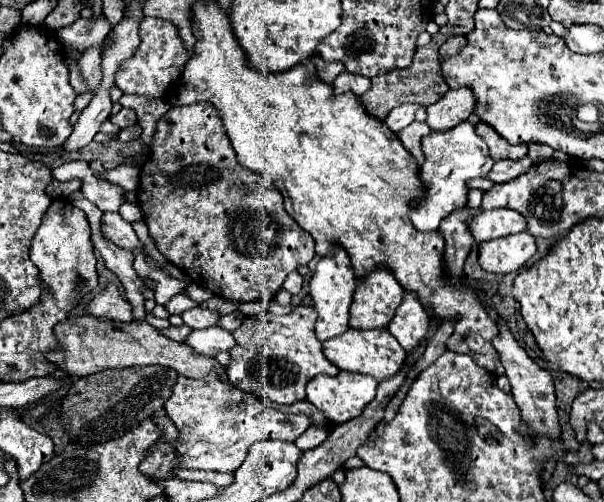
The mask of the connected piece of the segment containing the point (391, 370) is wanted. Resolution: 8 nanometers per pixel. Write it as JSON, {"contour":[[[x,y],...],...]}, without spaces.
{"contour":[[[347,330],[347,334],[339,334],[339,338],[329,338],[323,342],[325,356],[341,370],[349,372],[361,372],[375,376],[379,382],[393,376],[397,370],[401,370],[405,362],[405,350],[391,338],[389,330]]]}

